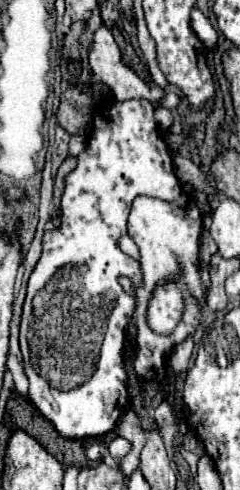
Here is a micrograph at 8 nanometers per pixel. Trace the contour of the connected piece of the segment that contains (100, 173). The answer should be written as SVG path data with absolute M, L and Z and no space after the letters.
M148 100L116 102L112 108L94 116L94 128L86 150L78 156L74 172L66 176L60 226L44 234L44 252L28 280L20 324L20 348L24 370L30 380L30 400L64 438L102 436L116 426L118 418L126 412L124 406L128 406L122 348L124 330L134 312L134 302L124 294L118 276L124 274L138 284L140 266L134 258L126 256L116 242L126 234L128 210L132 200L140 194L172 202L182 194L182 186L174 174L172 154L166 142L158 136L154 106Z

